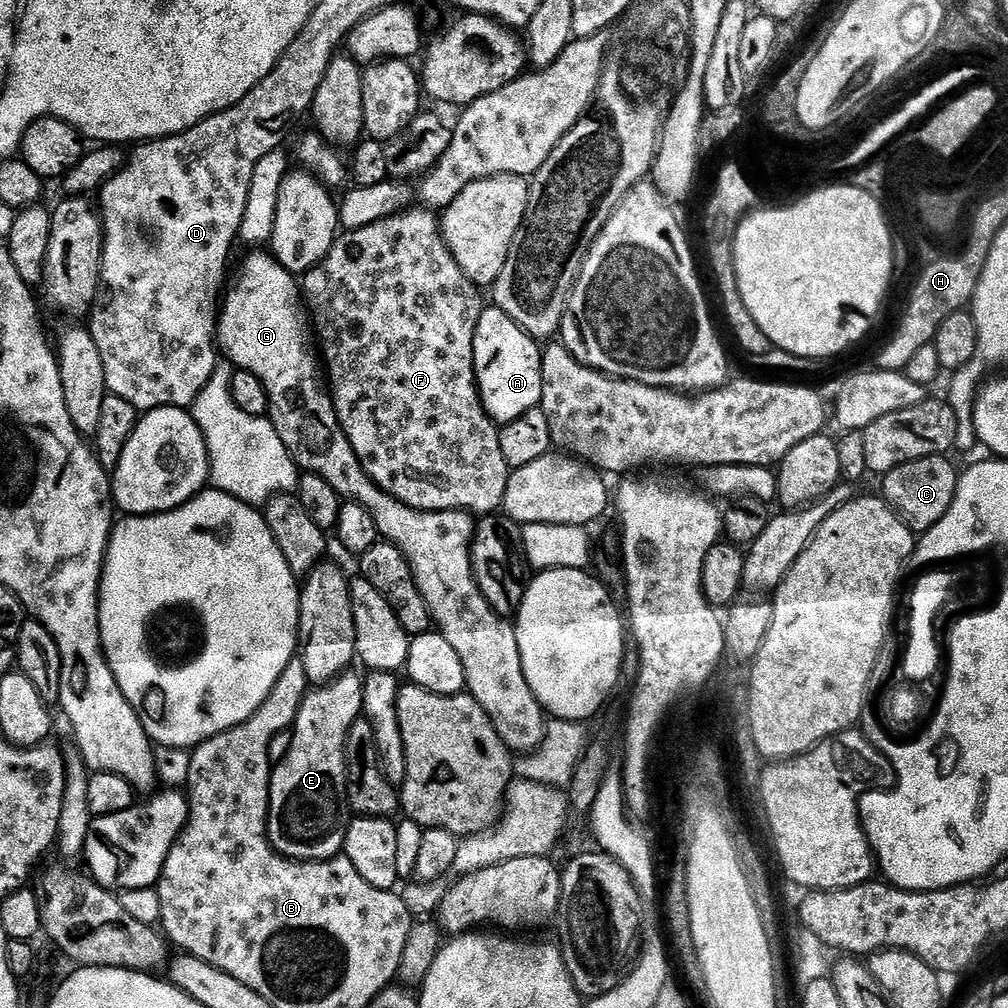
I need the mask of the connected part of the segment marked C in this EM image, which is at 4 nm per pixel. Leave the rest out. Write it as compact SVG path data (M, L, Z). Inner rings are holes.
M947 455L927 456L918 458L914 462L906 462L894 466L894 470L883 473L884 492L882 498L896 511L900 520L913 533L923 534L941 520L950 510L956 497L956 487L960 481L958 468L948 461Z

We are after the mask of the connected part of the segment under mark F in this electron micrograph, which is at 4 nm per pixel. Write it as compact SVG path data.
M405 210L397 215L387 216L384 220L374 222L370 226L353 228L337 235L324 261L311 268L309 272L303 273L302 296L306 301L311 323L314 325L315 335L318 337L318 348L322 353L323 363L326 365L326 380L330 385L336 416L366 475L387 496L393 496L395 500L403 500L407 508L419 512L492 514L503 505L510 469L502 458L500 428L485 410L484 403L480 400L480 389L476 386L474 334L478 326L478 318L486 304L485 301L480 301L481 289L468 280L466 274L462 274L460 267L454 262L444 242L444 235L440 231L437 213L432 210L412 211Z

